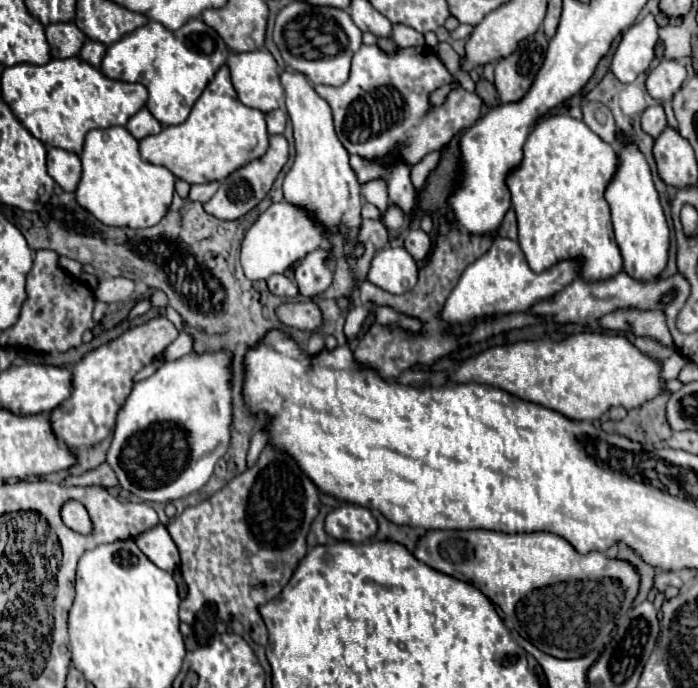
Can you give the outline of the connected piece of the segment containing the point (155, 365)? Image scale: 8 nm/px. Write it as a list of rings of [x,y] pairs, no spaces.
[[[158,358],[158,360],[154,360],[150,366],[142,368],[142,370],[140,370],[140,372],[134,376],[134,380],[136,380],[136,382],[140,382],[140,380],[146,380],[146,378],[148,378],[148,376],[152,376],[152,374],[154,374],[154,372],[156,372],[156,370],[158,370],[158,368],[164,364],[164,362],[166,362],[164,358]]]

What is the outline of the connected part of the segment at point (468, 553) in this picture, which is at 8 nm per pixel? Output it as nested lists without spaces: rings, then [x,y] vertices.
[[[430,530],[416,540],[412,554],[438,572],[478,586],[480,592],[504,612],[504,622],[510,630],[516,630],[538,650],[556,658],[580,658],[590,650],[604,650],[612,638],[616,620],[630,610],[638,592],[638,574],[630,564],[608,560],[600,552],[578,554],[570,542],[550,532],[502,534],[490,530]]]

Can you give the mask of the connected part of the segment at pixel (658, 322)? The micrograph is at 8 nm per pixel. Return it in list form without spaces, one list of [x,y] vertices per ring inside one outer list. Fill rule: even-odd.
[[[616,310],[600,320],[600,326],[614,332],[632,332],[634,336],[648,336],[666,348],[676,348],[660,312],[642,310]]]

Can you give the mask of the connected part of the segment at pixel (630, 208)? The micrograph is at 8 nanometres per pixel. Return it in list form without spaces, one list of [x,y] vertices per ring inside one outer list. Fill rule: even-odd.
[[[618,132],[618,142],[622,144],[620,168],[606,188],[606,200],[612,210],[616,242],[624,258],[624,272],[634,280],[658,280],[668,264],[670,230],[658,200],[658,192],[652,184],[646,158],[632,142],[624,144],[620,132]]]

